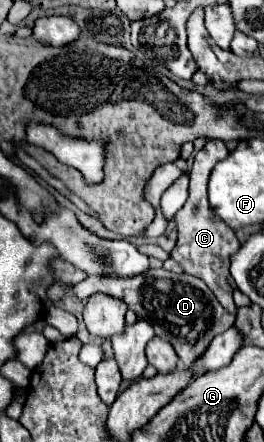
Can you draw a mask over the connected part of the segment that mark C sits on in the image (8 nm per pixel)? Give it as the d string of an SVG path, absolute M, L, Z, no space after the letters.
M207 139L205 147L195 155L191 171L189 171L189 197L185 201L185 205L175 213L173 223L177 227L177 245L173 251L187 251L185 257L177 257L175 253L171 253L171 257L183 267L183 271L187 275L195 275L199 279L203 279L207 283L207 287L213 291L213 295L221 301L221 305L235 315L237 307L233 303L233 289L235 289L233 279L229 271L229 259L233 253L237 253L241 249L239 239L235 237L233 231L227 231L227 225L219 223L209 207L207 201L207 181L209 181L209 173L211 169L229 155L229 149L225 147L225 143L221 139Z

